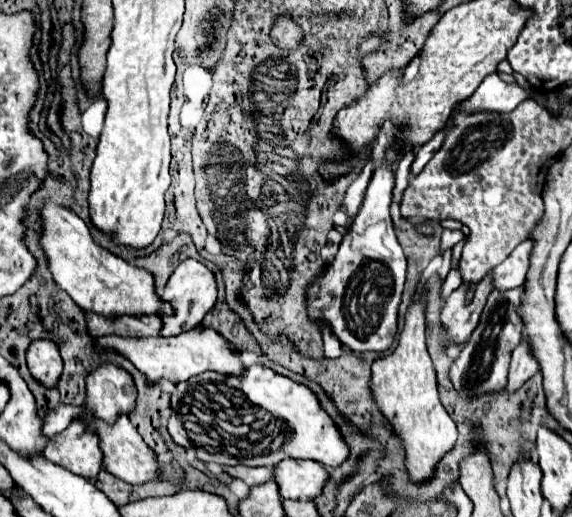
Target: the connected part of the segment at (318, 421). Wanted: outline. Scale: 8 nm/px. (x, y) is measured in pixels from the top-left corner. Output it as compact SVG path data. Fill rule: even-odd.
M247 367L247 373L243 377L205 371L197 377L191 377L191 381L183 381L183 385L177 385L171 397L171 409L173 415L169 419L169 433L173 441L187 449L193 447L197 457L205 463L213 461L219 465L275 467L279 461L293 457L315 459L327 467L339 467L343 461L349 459L349 445L333 419L321 407L317 395L307 385L295 383L293 379L271 371L269 367Z

